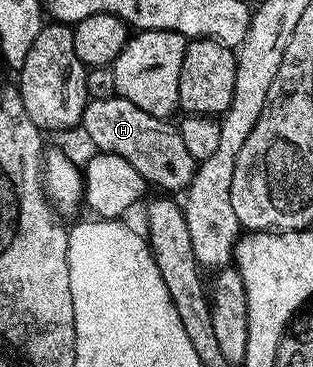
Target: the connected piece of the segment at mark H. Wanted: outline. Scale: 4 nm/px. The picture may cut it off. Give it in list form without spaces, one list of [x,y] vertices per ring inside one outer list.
[[[119,97],[106,100],[89,99],[82,120],[82,131],[88,134],[90,142],[97,152],[105,151],[122,157],[138,173],[142,173],[145,184],[161,187],[164,193],[183,193],[192,183],[198,161],[190,157],[186,145],[180,136],[179,126],[168,119],[159,119],[148,113],[142,113],[136,105]]]

